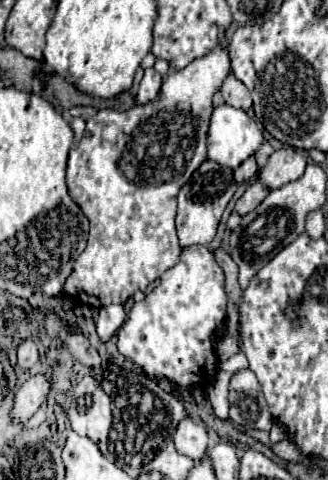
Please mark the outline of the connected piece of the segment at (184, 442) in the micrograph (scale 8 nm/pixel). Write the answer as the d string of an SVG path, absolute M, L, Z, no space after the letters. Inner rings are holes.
M186 419L182 425L178 425L174 433L174 443L180 455L188 455L194 461L202 461L208 451L208 433L206 425L202 421Z

